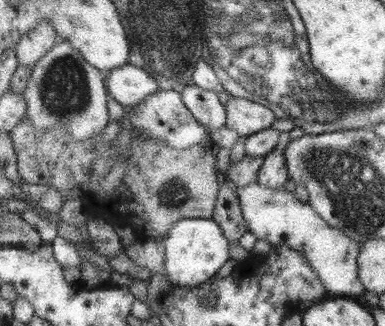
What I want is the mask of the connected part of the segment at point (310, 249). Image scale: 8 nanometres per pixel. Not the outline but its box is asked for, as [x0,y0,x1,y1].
[236,183,364,297]

